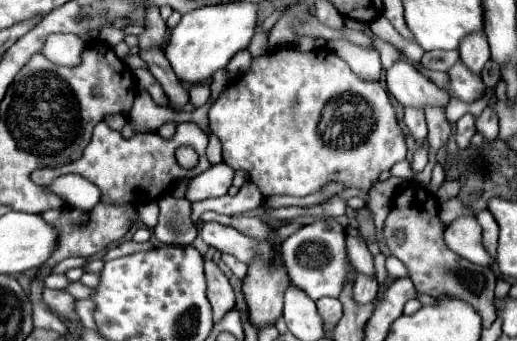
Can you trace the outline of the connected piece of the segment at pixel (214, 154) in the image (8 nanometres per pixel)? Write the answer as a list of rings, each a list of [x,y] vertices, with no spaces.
[[[210,133],[210,143],[208,143],[208,149],[206,149],[206,157],[208,157],[208,161],[210,161],[212,165],[222,161],[222,145],[220,145],[218,137],[212,135],[212,133]]]

